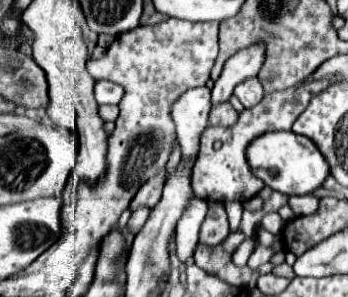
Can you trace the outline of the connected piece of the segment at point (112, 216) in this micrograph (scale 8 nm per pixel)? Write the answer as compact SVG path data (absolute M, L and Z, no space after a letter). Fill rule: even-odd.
M165 19L159 25L151 27L137 27L127 33L121 33L113 45L107 49L107 53L101 59L89 59L87 69L95 79L107 79L113 83L119 83L125 89L125 95L119 103L119 117L115 121L115 131L109 135L109 147L107 147L107 169L105 175L101 175L101 181L87 183L81 181L77 187L77 209L73 219L69 221L67 233L63 235L63 241L57 241L57 247L53 245L53 253L57 259L69 259L69 263L81 263L85 253L97 245L117 223L121 213L129 207L133 195L139 191L143 181L149 181L155 177L169 161L169 155L175 147L177 133L175 123L171 119L171 105L187 91L199 85L205 85L211 73L211 67L217 59L217 27L219 23L193 23L183 19Z

